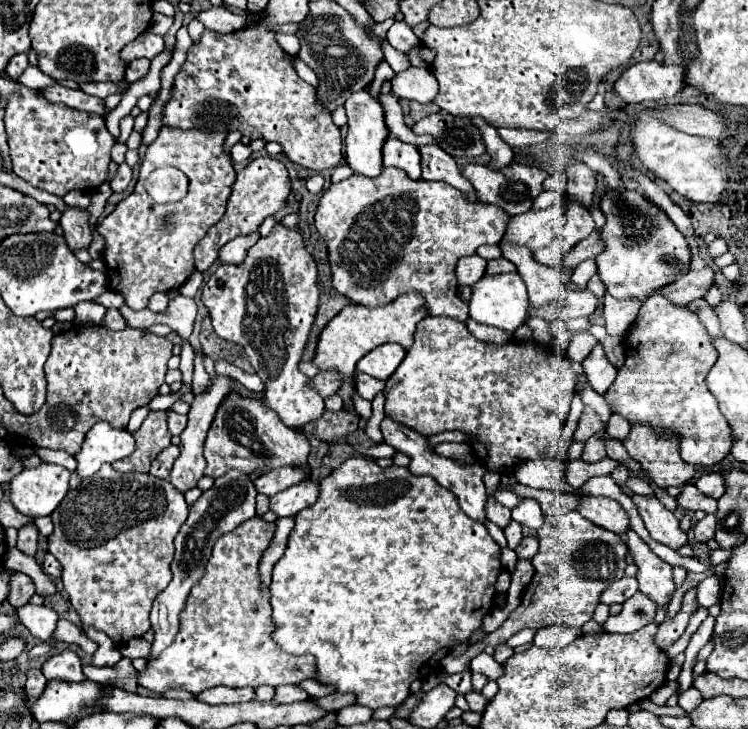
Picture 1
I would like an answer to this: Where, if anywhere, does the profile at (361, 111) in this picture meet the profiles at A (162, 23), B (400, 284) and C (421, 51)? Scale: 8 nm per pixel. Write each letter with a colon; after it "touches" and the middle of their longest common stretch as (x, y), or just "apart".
A: apart
B: touches (369, 175)
C: apart

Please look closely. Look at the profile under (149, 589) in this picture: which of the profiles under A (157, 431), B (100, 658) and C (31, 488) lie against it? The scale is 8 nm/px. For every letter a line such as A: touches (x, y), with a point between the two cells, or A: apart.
A: touches (127, 472)
B: touches (108, 637)
C: touches (60, 502)

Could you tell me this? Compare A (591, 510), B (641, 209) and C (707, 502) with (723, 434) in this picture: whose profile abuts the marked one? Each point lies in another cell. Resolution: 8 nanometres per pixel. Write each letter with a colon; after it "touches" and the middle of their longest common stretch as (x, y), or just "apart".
A: apart
B: touches (650, 296)
C: apart

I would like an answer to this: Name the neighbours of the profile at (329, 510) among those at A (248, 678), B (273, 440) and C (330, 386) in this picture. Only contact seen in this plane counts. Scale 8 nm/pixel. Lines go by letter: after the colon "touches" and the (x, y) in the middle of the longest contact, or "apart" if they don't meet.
A: touches (279, 645)
B: apart
C: apart

